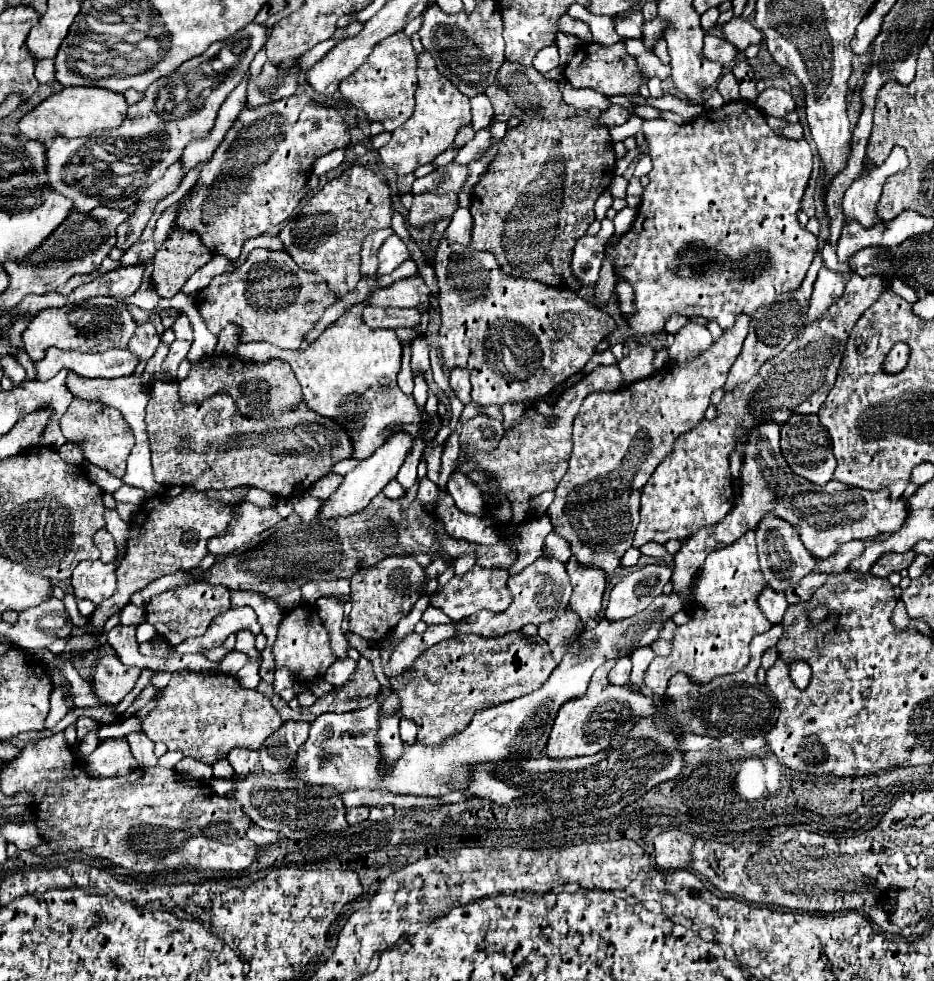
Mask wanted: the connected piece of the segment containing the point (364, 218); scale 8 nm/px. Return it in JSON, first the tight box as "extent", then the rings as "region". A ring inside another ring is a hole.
{"extent":[280,165,392,297],"region":[[[352,165],[340,177],[328,181],[322,191],[308,199],[302,213],[290,217],[280,231],[288,255],[304,271],[326,279],[338,297],[354,291],[360,281],[360,249],[368,233],[386,229],[392,223],[390,187],[364,165]]]}

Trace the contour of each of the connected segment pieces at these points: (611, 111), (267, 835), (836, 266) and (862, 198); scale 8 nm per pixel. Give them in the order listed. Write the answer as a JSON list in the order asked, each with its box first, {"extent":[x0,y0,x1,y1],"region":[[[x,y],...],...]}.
[{"extent":[596,105,628,127],"region":[[[612,105],[612,107],[608,107],[608,109],[604,109],[604,111],[600,113],[596,125],[600,125],[600,127],[616,127],[616,125],[622,125],[622,123],[628,121],[626,115],[628,115],[628,113],[626,113],[624,107]]]},{"extent":[248,825,278,847],"region":[[[252,825],[248,827],[248,837],[258,845],[258,847],[266,847],[270,843],[276,843],[278,835],[274,831],[266,831],[266,829],[260,829],[258,825]]]},{"extent":[821,241,848,273],"region":[[[829,241],[825,242],[821,254],[823,263],[826,267],[838,273],[848,273],[848,263],[840,263],[836,256],[836,246],[832,245]]]},{"extent":[842,147,908,227],"region":[[[894,147],[890,157],[882,165],[876,165],[872,171],[864,171],[844,195],[842,207],[846,219],[848,221],[856,219],[864,227],[872,227],[876,223],[876,205],[882,195],[884,181],[892,173],[898,173],[906,167],[908,167],[906,151],[902,151],[902,147]]]}]

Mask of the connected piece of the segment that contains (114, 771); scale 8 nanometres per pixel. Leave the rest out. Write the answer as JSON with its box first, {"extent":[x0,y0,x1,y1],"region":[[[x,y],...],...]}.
{"extent":[82,739,136,777],"region":[[[104,739],[94,753],[82,759],[90,777],[128,775],[136,769],[136,759],[126,739]]]}

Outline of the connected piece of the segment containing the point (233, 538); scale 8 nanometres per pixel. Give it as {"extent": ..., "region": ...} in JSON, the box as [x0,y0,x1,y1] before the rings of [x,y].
{"extent":[208,503,282,555],"region":[[[242,503],[234,511],[234,519],[228,525],[226,535],[214,537],[208,543],[208,551],[214,555],[226,555],[234,549],[246,545],[262,531],[274,527],[282,517],[274,507],[258,507],[252,503]]]}

